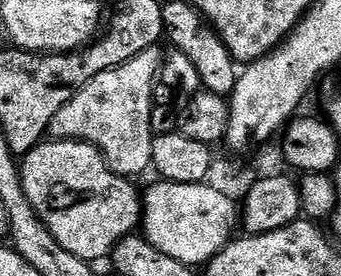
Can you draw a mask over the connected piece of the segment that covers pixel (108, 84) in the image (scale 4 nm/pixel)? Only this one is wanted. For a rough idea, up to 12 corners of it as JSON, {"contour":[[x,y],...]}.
{"contour":[[161,48],[100,71],[48,133],[113,173],[152,166]]}

